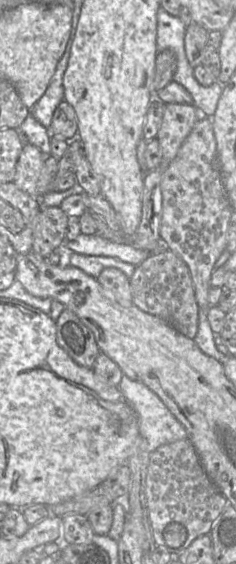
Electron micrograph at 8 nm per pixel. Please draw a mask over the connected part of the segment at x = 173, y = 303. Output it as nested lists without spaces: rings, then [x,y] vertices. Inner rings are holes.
[[[159,247],[158,251],[150,252],[149,257],[136,266],[130,285],[135,306],[163,319],[186,337],[195,338],[199,306],[189,268],[181,257],[166,247]]]

